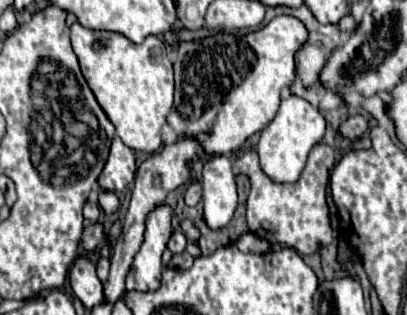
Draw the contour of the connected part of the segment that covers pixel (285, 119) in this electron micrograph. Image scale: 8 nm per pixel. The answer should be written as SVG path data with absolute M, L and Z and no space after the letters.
M296 95L284 97L276 117L260 133L256 151L260 155L262 171L276 183L296 183L306 167L308 153L312 151L314 145L322 141L324 129L326 129L326 121L316 107L312 107L308 101Z

